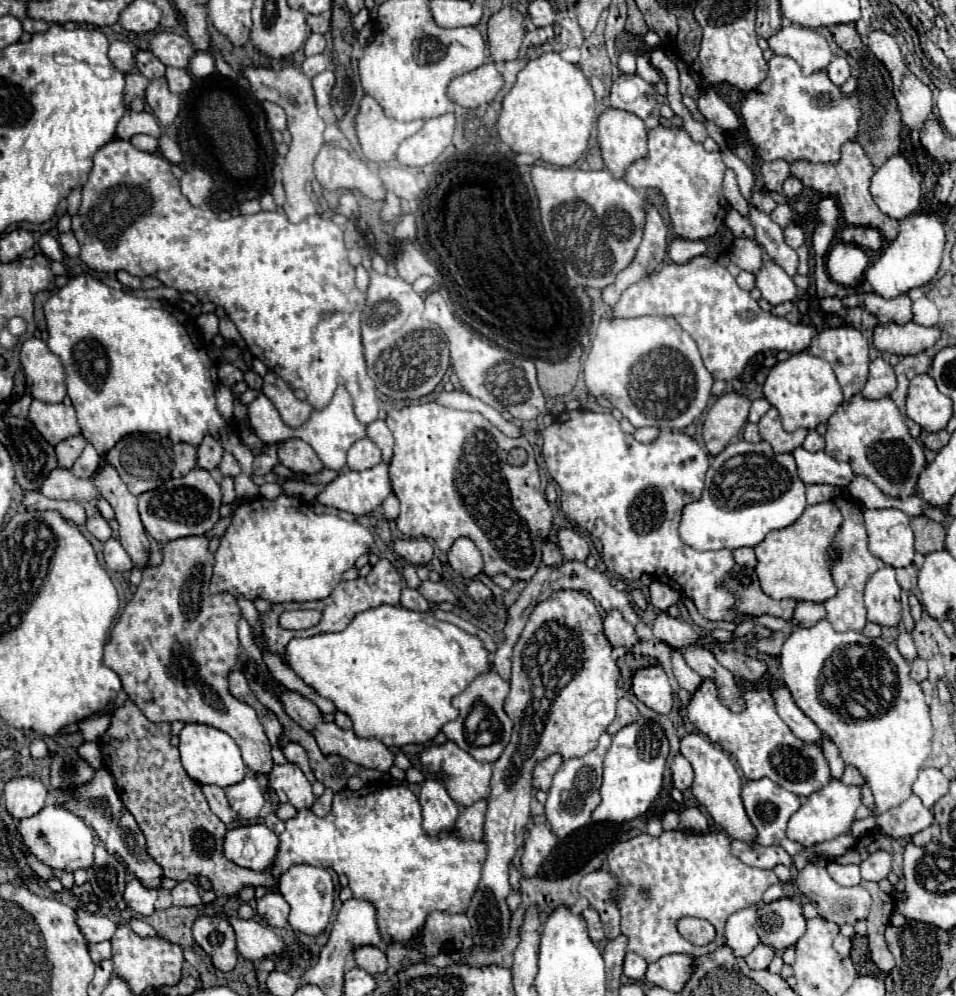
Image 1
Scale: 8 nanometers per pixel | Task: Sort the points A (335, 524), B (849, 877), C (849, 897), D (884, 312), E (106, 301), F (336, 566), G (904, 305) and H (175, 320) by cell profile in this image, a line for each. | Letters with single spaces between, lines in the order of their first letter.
A F
B
C
D G
E H

